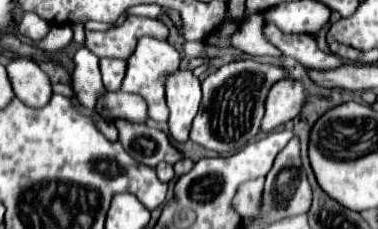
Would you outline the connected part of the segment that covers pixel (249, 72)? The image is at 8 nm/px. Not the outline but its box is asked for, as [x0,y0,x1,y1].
[190,59,288,153]

